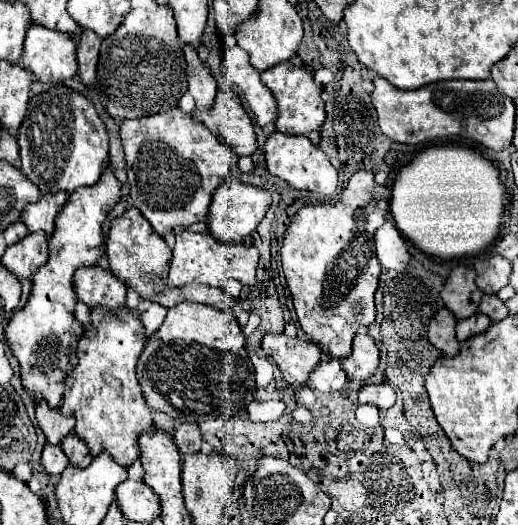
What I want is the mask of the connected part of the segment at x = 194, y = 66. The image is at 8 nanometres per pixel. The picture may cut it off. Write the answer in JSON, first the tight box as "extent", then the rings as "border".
{"extent":[182,44,218,110],"border":[[[186,44],[182,50],[184,50],[186,62],[188,62],[188,68],[186,68],[188,92],[194,96],[196,108],[208,110],[212,100],[214,100],[214,96],[216,96],[216,92],[218,92],[218,80],[204,66],[204,62],[198,58],[196,50],[190,48],[190,44]]]}

